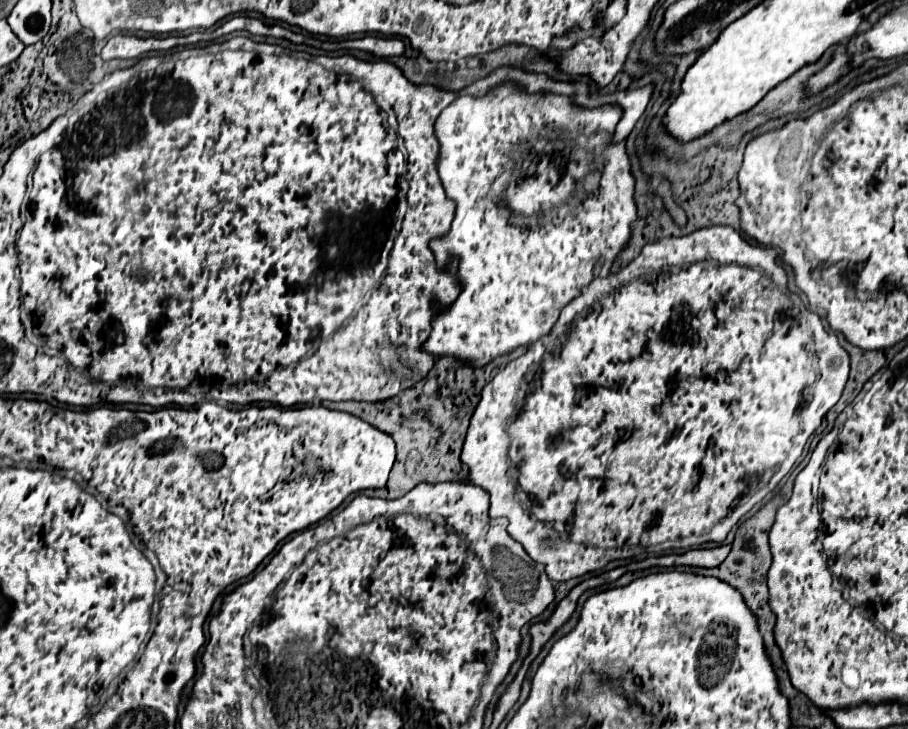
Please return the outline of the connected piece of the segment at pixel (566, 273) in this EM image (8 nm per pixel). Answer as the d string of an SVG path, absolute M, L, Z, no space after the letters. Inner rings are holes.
M504 81L480 97L462 95L440 113L436 119L436 137L440 143L436 165L446 195L456 203L456 215L450 231L444 237L432 239L430 249L442 271L446 271L452 261L458 261L454 277L462 291L452 305L434 305L432 333L424 341L422 351L428 351L436 359L454 357L472 369L480 369L496 357L508 355L514 349L526 347L542 335L548 335L566 303L578 297L596 277L608 277L612 273L616 257L632 239L632 223L638 219L634 201L636 179L630 173L626 141L612 143L620 117L622 109L618 105L588 109L576 105L574 99L566 95L528 93L526 87L516 81ZM576 115L586 115L586 123L584 119L576 123ZM542 127L552 127L558 135L552 135L550 131L546 135L538 135ZM514 145L518 145L516 153L512 151ZM504 167L510 167L512 171L502 195L504 205L500 207L498 199L490 195L490 189ZM596 169L602 169L600 187L592 195L584 197L582 207L576 213L568 215L564 207L572 199L576 183Z

